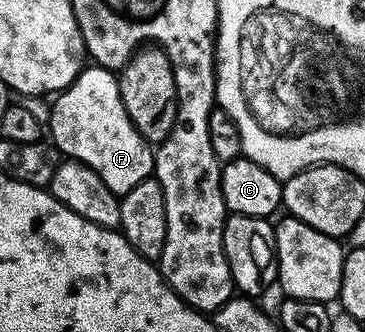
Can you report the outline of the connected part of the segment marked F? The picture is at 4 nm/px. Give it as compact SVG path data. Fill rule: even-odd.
M82 67L69 86L56 93L49 109L47 132L53 135L52 143L61 153L95 170L119 198L153 176L154 149L135 130L131 118L127 118L117 76L108 68Z

